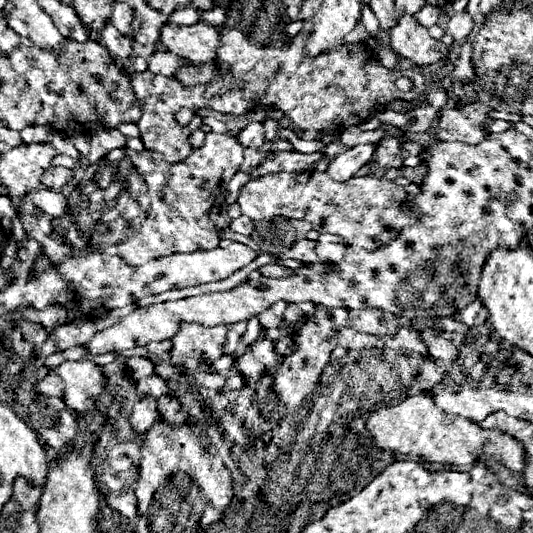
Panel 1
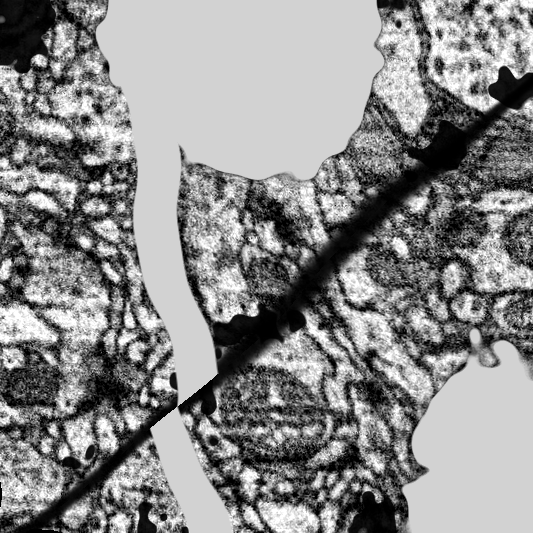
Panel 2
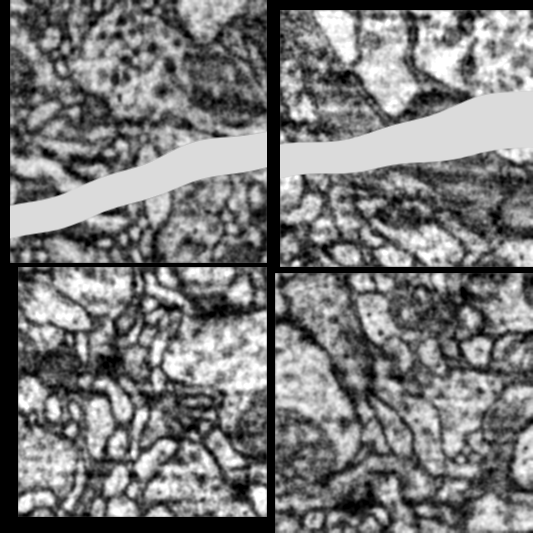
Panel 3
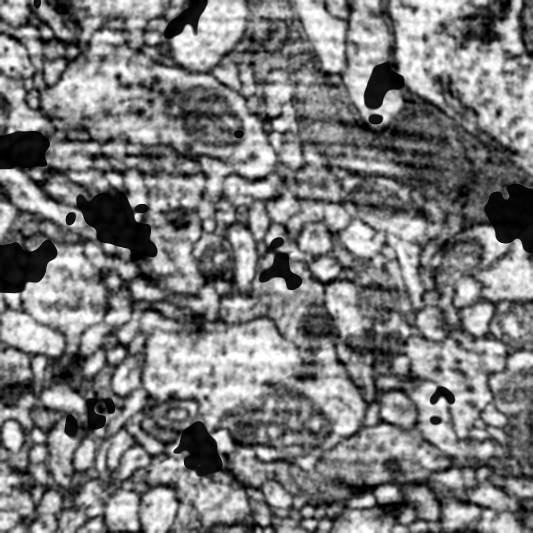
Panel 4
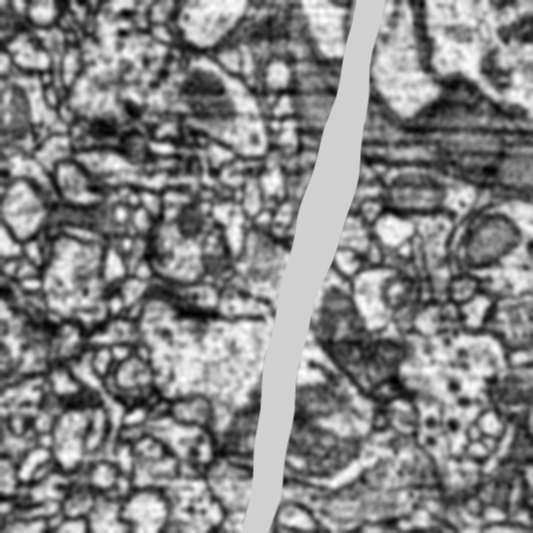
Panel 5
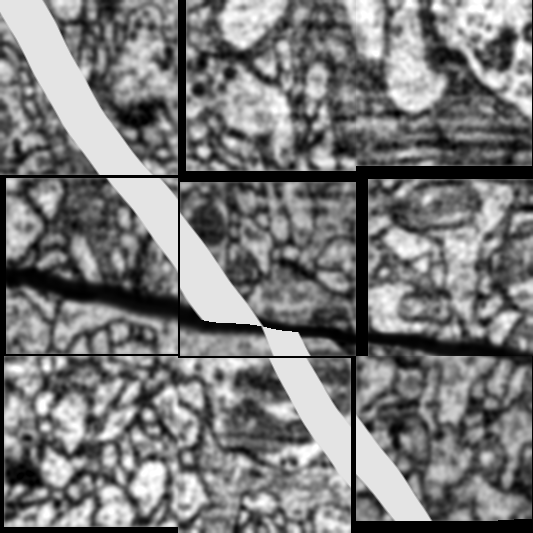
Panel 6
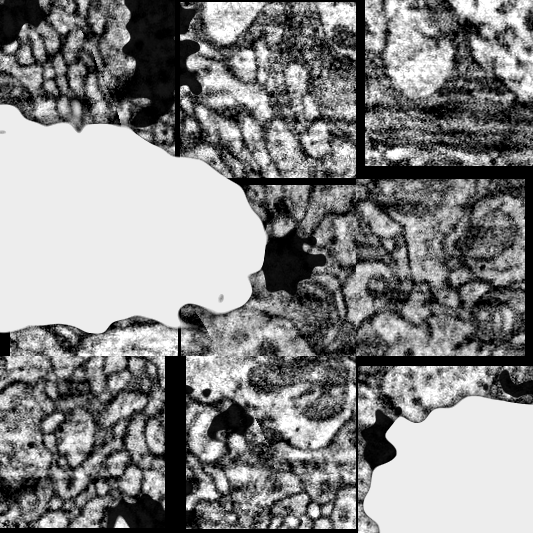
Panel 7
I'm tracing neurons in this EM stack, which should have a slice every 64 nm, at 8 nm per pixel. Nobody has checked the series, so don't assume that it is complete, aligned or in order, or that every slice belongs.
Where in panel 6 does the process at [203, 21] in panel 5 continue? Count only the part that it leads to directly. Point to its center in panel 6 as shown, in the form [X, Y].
[258, 4]

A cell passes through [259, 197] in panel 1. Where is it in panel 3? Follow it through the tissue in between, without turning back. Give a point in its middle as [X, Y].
[183, 247]

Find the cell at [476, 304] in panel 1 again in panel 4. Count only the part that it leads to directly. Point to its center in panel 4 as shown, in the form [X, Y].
[226, 73]

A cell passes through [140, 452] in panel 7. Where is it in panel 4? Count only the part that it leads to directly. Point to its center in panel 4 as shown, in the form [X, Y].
[208, 496]

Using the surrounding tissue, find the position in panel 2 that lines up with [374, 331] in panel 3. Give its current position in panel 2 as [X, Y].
[353, 293]

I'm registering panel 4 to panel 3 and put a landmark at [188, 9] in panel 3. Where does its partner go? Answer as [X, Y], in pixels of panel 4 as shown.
[177, 47]

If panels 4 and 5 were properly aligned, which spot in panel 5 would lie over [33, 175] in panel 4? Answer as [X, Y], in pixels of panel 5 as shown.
[55, 175]

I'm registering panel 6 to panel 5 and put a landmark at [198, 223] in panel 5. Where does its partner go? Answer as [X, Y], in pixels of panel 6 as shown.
[216, 229]

